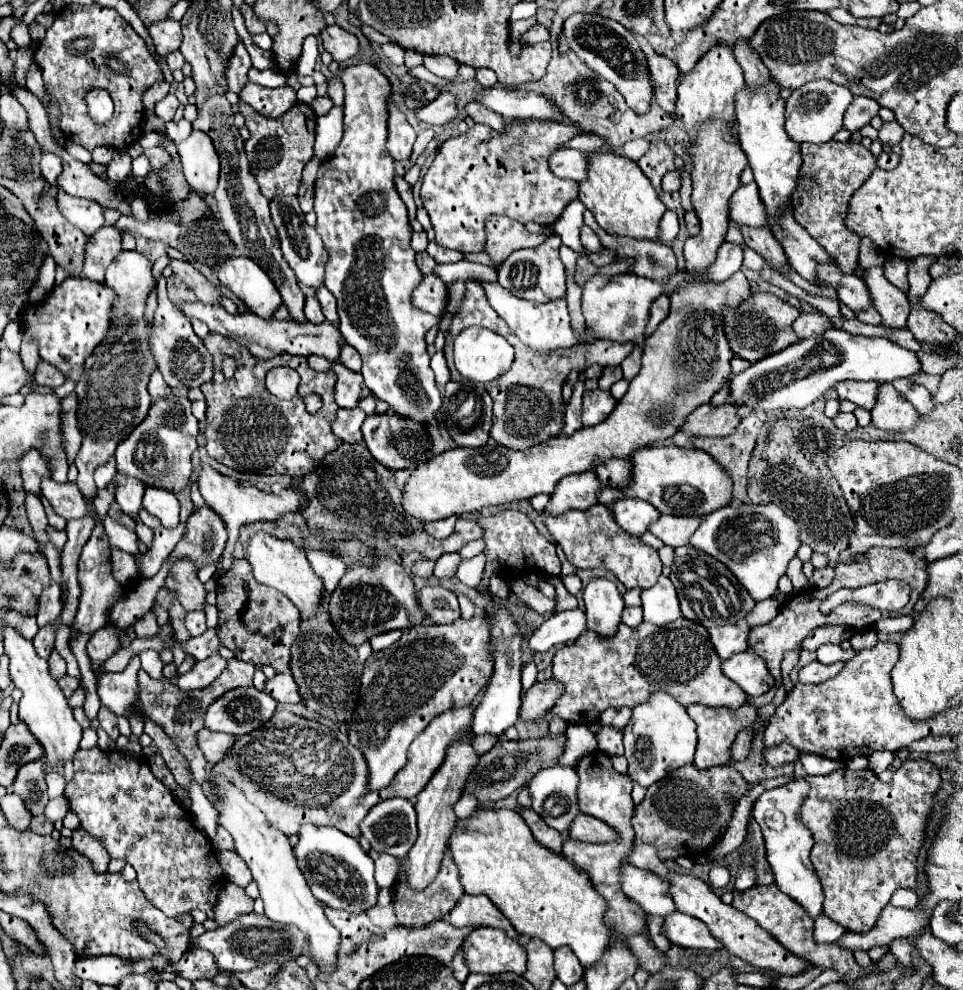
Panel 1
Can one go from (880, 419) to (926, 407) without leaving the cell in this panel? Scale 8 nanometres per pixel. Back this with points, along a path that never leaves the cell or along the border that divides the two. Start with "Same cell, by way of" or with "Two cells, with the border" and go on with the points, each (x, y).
Two cells, with the border (894, 383), (897, 389), (904, 395), (904, 398), (921, 415)

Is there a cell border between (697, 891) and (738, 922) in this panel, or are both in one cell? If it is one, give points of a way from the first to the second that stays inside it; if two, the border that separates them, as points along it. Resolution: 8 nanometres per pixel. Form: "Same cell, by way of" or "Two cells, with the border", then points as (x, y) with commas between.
Same cell, by way of (718, 908)

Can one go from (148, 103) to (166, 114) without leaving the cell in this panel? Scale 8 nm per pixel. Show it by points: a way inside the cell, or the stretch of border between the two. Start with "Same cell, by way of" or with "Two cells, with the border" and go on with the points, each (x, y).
Two cells, with the border (153, 113), (156, 102), (159, 102), (160, 100), (162, 100), (162, 98), (165, 98), (170, 93), (170, 91), (173, 90)

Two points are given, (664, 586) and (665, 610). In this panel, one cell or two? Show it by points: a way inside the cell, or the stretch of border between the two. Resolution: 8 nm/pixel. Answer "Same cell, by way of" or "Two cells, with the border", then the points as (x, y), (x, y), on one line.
Same cell, by way of (668, 598)

